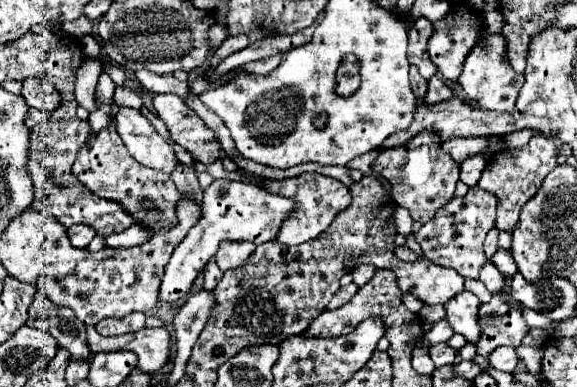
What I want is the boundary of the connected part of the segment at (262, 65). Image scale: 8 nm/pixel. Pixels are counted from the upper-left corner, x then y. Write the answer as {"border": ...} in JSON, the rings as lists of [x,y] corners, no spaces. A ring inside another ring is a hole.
{"border":[[[280,54],[278,56],[272,56],[272,58],[266,58],[266,60],[256,60],[256,62],[248,62],[248,64],[244,64],[244,66],[238,66],[236,70],[242,70],[244,68],[244,72],[248,72],[248,74],[262,74],[262,76],[266,76],[268,72],[272,72],[278,64],[280,64]]]}

